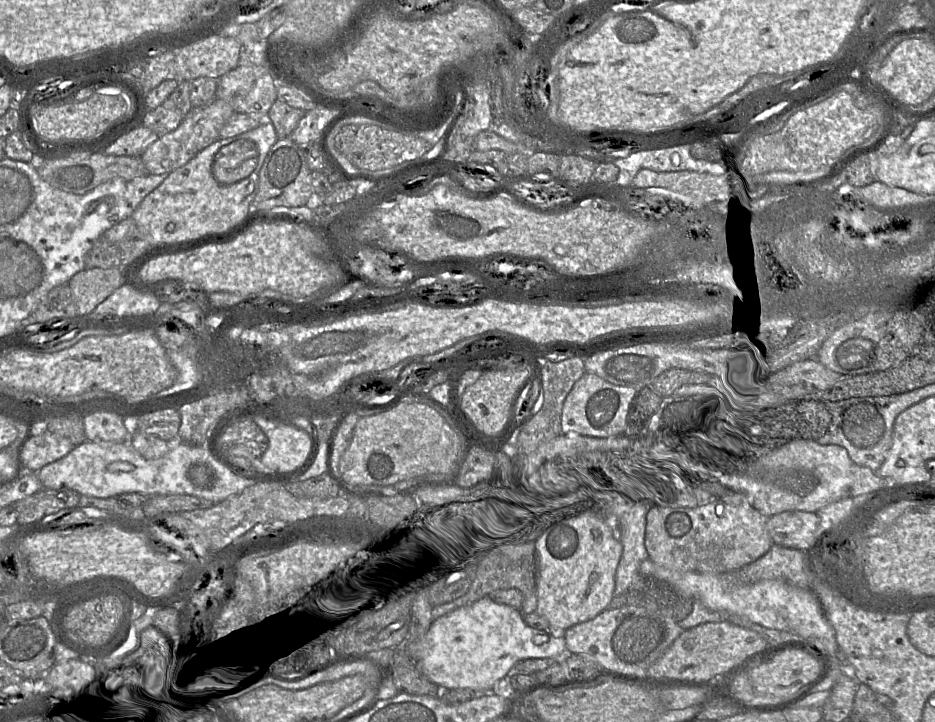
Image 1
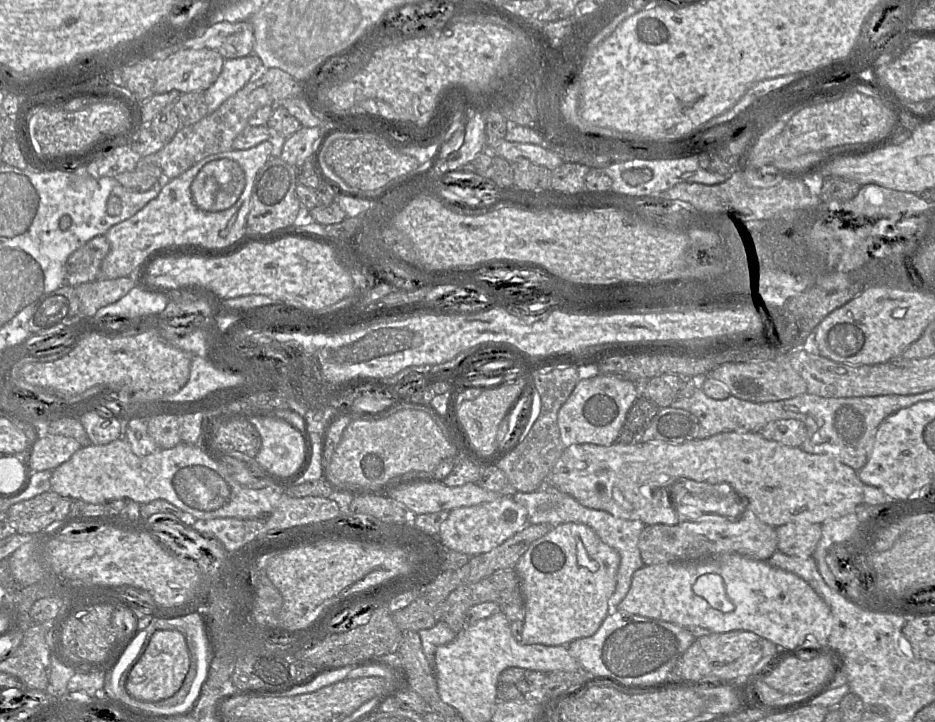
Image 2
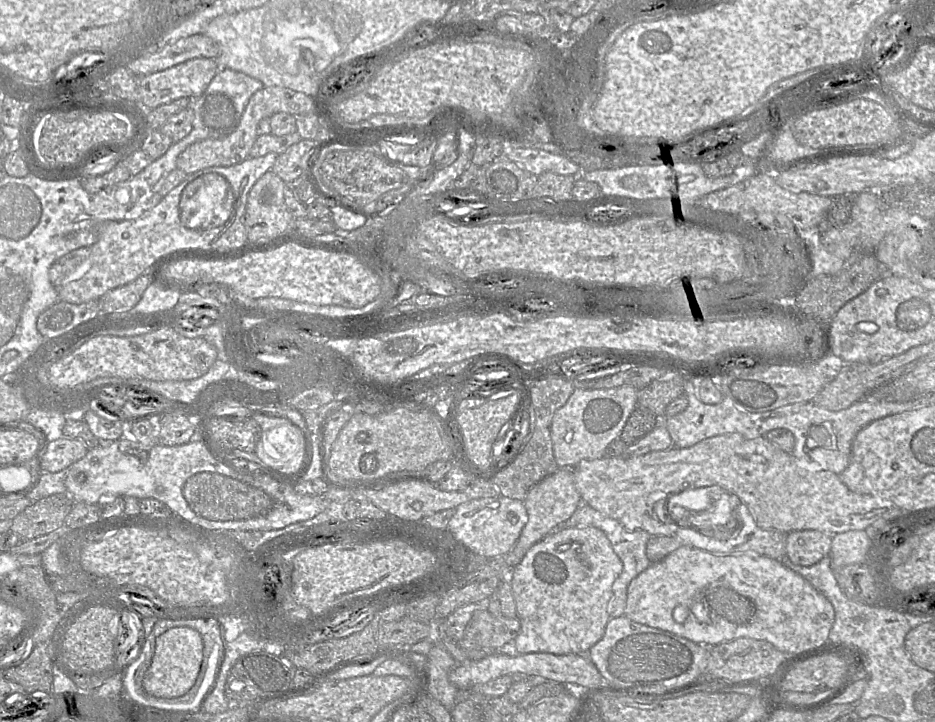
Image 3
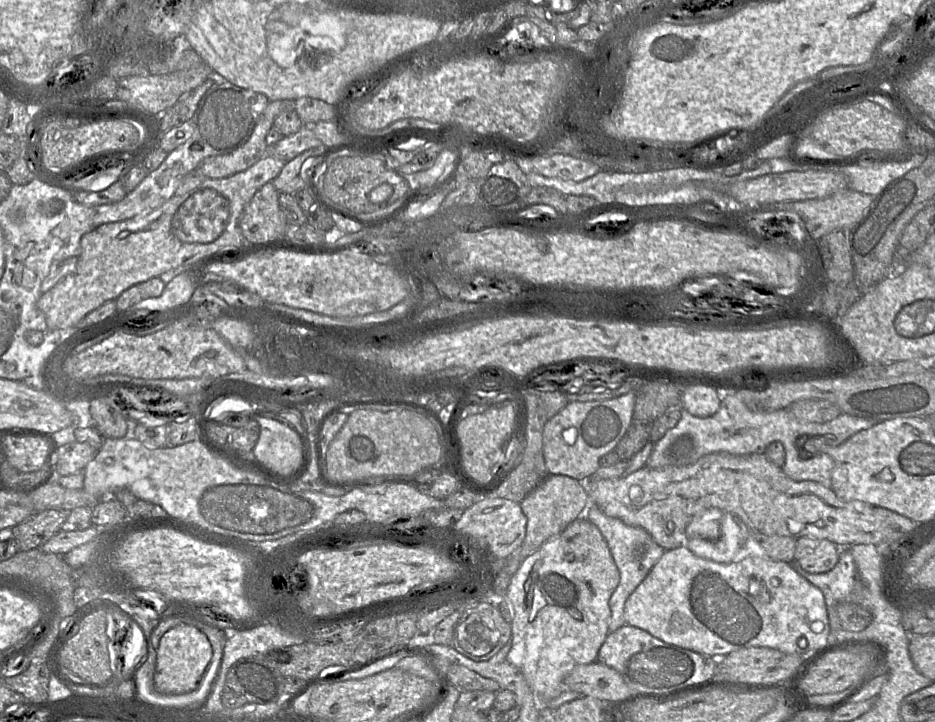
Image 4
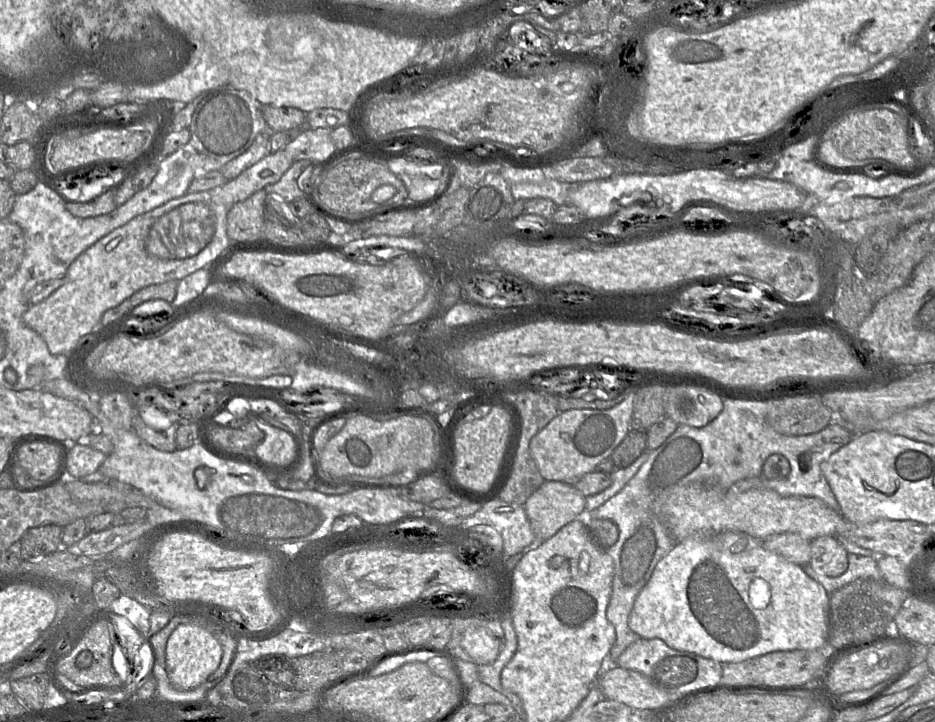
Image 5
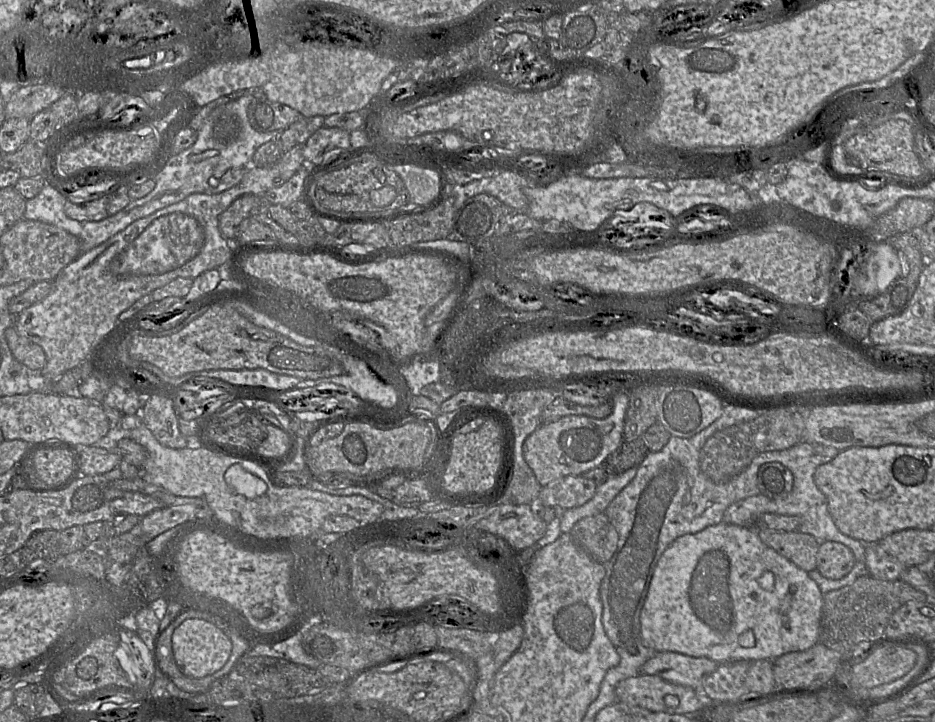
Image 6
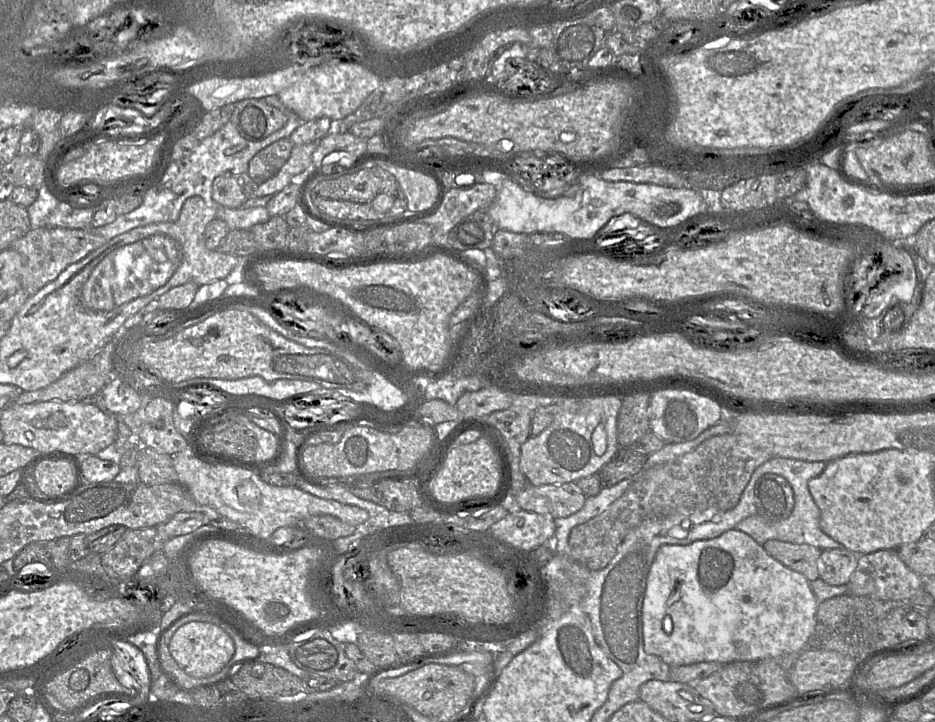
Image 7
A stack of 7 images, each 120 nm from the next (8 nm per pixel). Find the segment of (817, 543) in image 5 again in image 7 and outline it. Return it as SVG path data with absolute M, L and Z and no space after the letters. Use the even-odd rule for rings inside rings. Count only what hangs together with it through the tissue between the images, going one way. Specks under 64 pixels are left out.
M844 547L822 550L818 561L819 578L832 586L846 585L858 560L858 554Z

